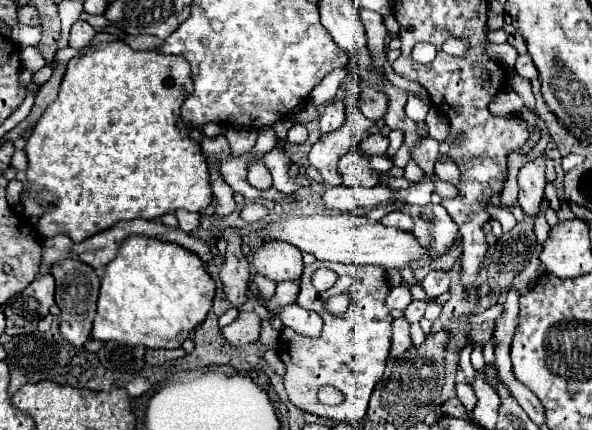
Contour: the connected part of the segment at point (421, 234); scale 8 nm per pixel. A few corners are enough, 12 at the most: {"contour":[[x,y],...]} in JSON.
{"contour":[[440,205],[404,207],[414,235],[430,247],[444,255],[458,237],[456,223]]}

